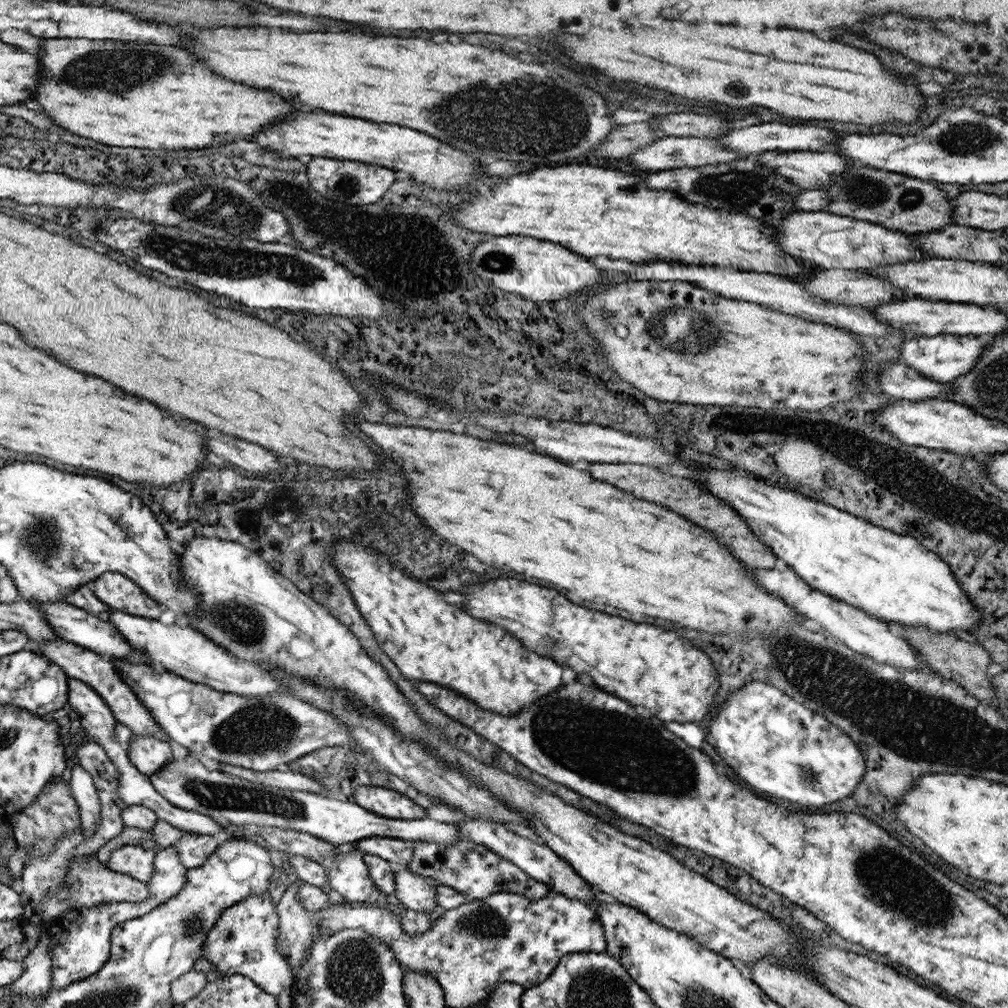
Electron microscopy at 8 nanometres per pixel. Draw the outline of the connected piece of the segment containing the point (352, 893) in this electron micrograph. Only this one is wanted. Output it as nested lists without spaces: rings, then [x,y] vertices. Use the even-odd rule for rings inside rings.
[[[356,847],[348,852],[338,851],[336,857],[325,858],[322,863],[328,872],[331,888],[349,903],[365,903],[376,889],[362,854]]]

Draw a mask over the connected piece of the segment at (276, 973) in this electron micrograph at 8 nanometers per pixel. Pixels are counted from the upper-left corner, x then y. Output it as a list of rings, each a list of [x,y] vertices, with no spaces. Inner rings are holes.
[[[262,891],[250,895],[245,903],[236,904],[217,921],[205,940],[204,957],[217,968],[216,973],[208,974],[212,983],[218,980],[221,974],[247,977],[258,985],[264,992],[277,997],[286,989],[292,987],[293,974],[280,944],[280,918],[276,916],[276,908],[272,904],[270,891]]]

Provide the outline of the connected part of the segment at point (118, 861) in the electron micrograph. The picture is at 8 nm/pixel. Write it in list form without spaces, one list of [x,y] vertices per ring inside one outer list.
[[[124,844],[112,850],[107,865],[116,872],[133,876],[143,883],[150,882],[154,874],[156,852],[140,845]]]

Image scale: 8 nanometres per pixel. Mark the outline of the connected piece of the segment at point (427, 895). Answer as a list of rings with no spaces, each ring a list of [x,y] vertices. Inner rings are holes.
[[[407,867],[395,873],[395,882],[396,898],[404,907],[416,912],[431,912],[435,922],[442,911],[436,901],[437,880],[416,874]]]

